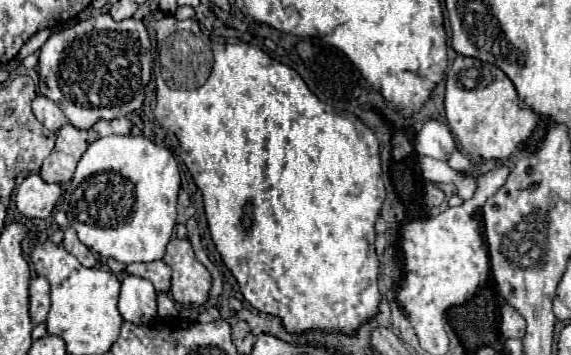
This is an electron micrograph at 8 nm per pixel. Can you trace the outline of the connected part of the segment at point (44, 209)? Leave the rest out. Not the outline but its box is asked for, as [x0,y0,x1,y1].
[16,174,60,218]

